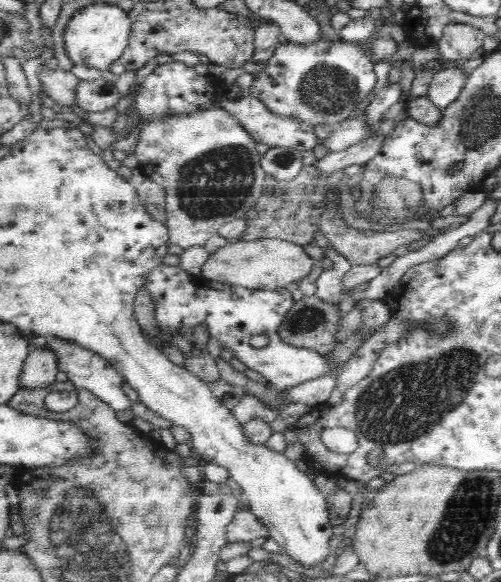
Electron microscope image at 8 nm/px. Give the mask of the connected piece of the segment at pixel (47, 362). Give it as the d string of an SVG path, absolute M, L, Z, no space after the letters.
M35 350L28 353L18 378L18 392L33 392L51 386L60 375L56 370L56 360L50 352Z

